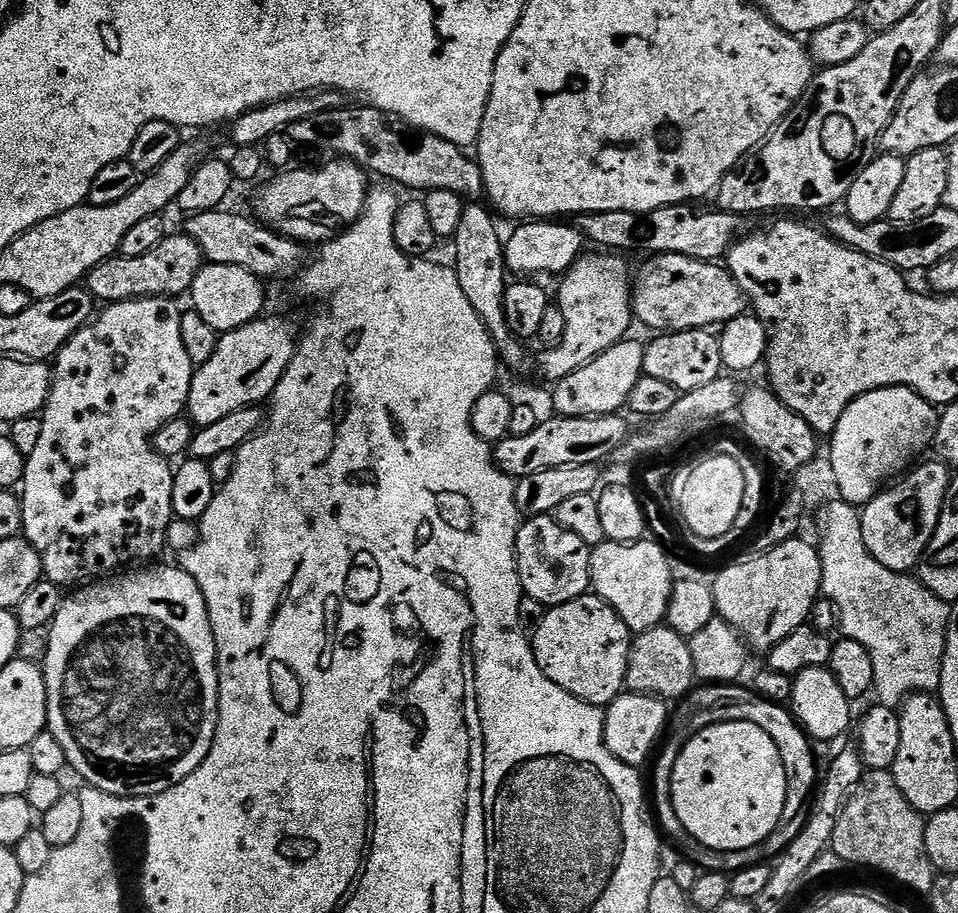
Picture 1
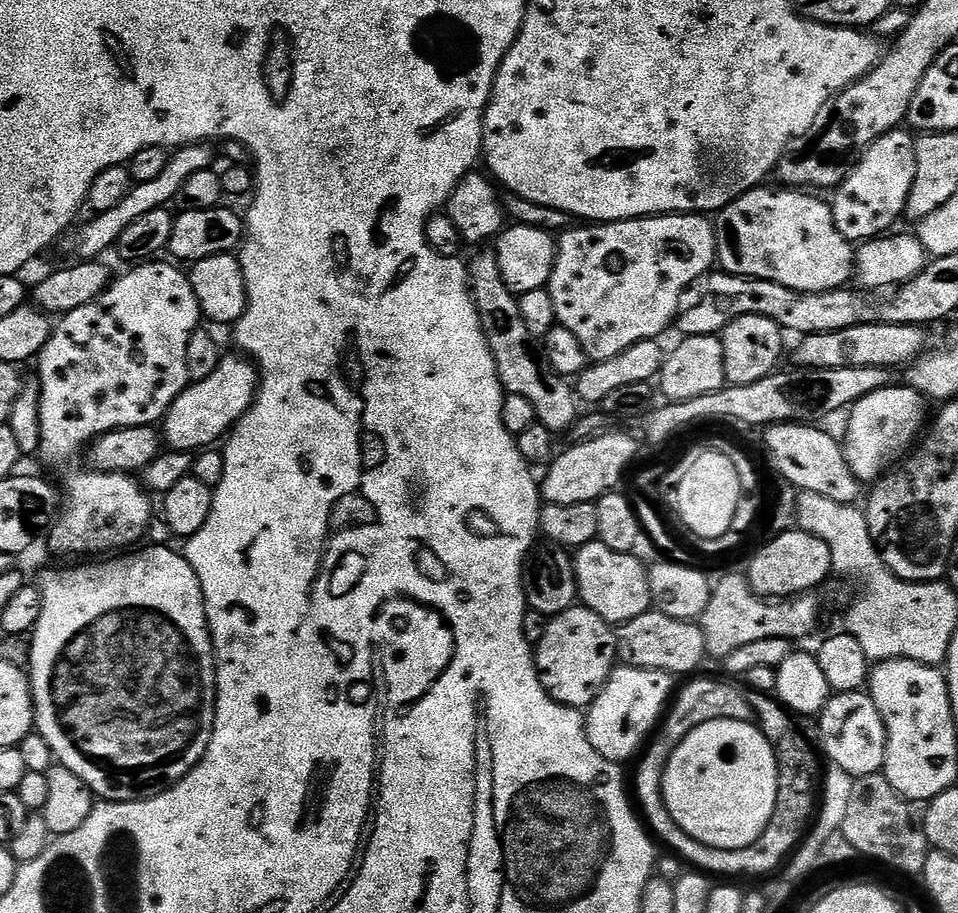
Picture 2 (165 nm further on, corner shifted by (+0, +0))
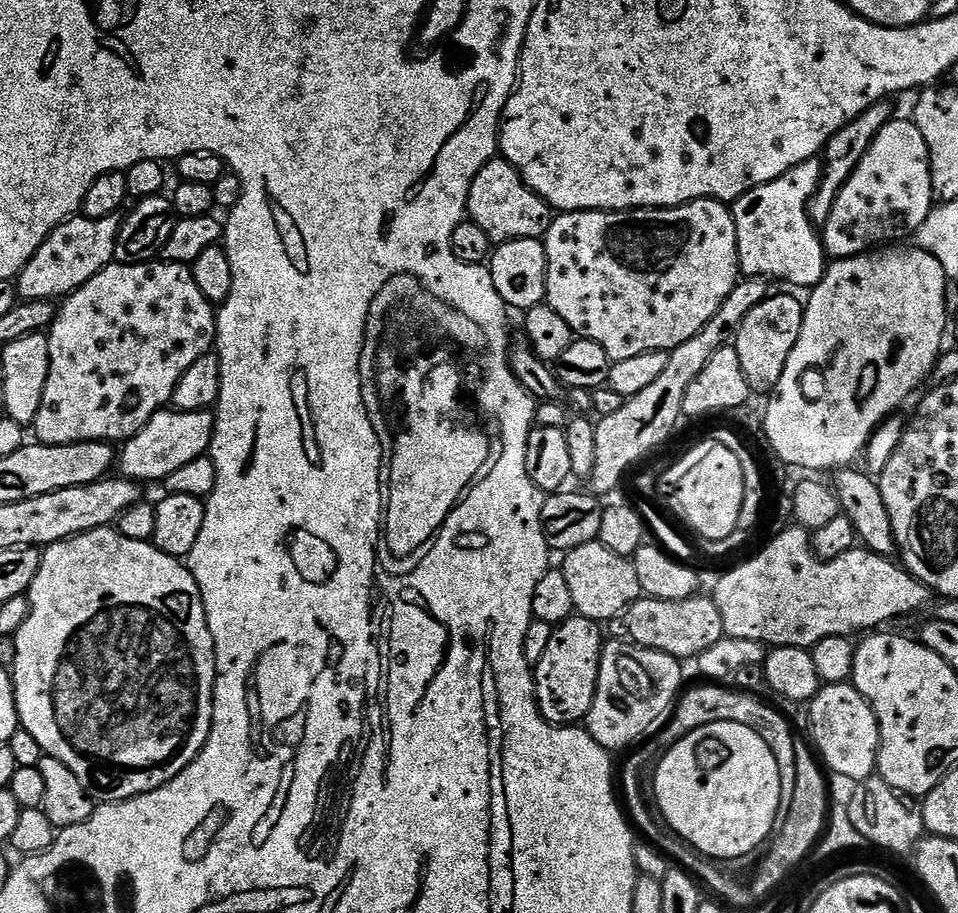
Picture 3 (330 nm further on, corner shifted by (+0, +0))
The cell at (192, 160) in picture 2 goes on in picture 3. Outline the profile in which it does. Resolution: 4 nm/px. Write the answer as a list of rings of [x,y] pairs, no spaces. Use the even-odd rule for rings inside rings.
[[[77,214],[70,220],[59,224],[38,246],[34,258],[26,262],[26,266],[16,277],[16,288],[20,291],[20,300],[50,300],[56,296],[67,298],[76,289],[81,288],[94,274],[98,274],[113,263],[116,254],[116,239],[120,233],[119,215],[106,218],[90,218]]]

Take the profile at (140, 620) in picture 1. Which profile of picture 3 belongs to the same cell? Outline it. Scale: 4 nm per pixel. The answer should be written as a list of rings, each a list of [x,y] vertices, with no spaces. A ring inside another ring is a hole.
[[[109,526],[59,540],[43,549],[38,574],[26,593],[30,602],[30,614],[14,637],[16,657],[10,669],[12,689],[16,695],[16,712],[20,715],[20,727],[34,734],[34,742],[45,756],[58,758],[62,766],[74,770],[78,782],[86,786],[93,801],[100,804],[117,804],[132,800],[147,792],[166,786],[202,750],[212,729],[212,691],[216,685],[216,647],[210,634],[206,610],[198,582],[192,576],[187,563],[170,554],[162,554],[155,544],[147,540],[126,538],[115,527]]]

